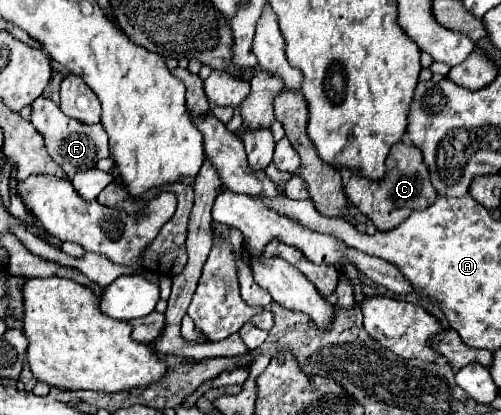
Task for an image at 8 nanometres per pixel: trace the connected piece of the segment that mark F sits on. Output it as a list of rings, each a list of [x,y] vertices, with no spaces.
[[[39,97],[37,101],[33,101],[33,105],[31,105],[31,123],[43,135],[49,155],[53,157],[53,161],[57,161],[57,165],[67,173],[69,179],[75,177],[75,173],[79,173],[79,171],[95,169],[97,161],[109,157],[109,153],[111,153],[109,143],[107,143],[107,133],[105,133],[101,123],[85,125],[85,123],[73,119],[73,117],[67,117],[59,109],[59,105],[55,105],[47,97]]]

